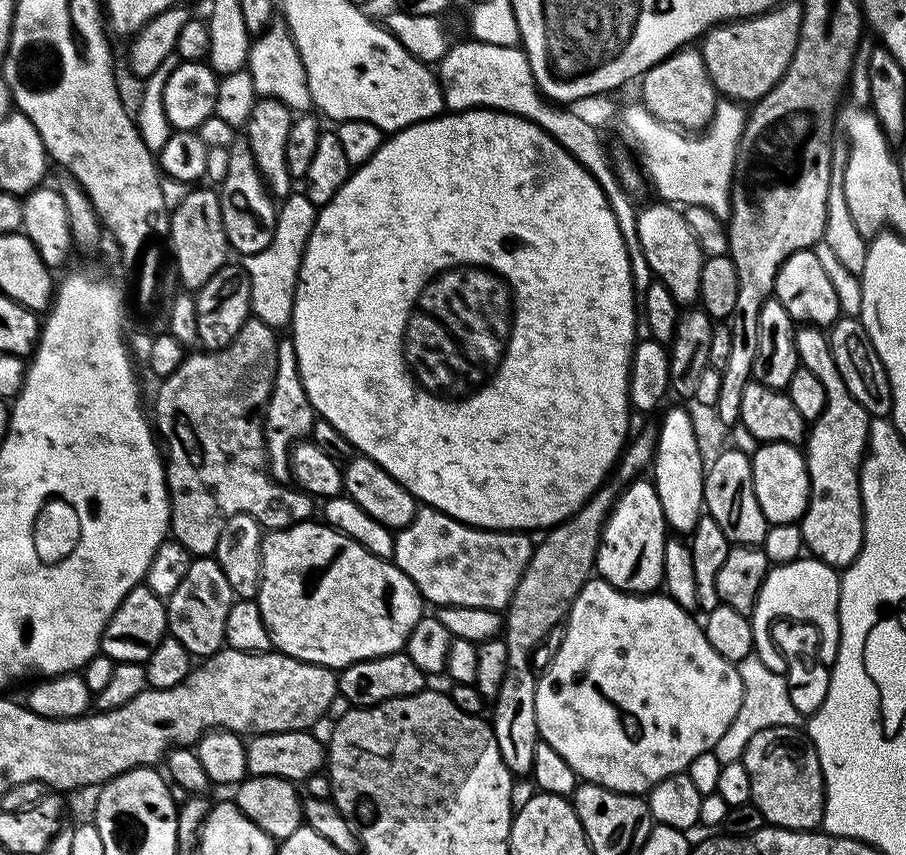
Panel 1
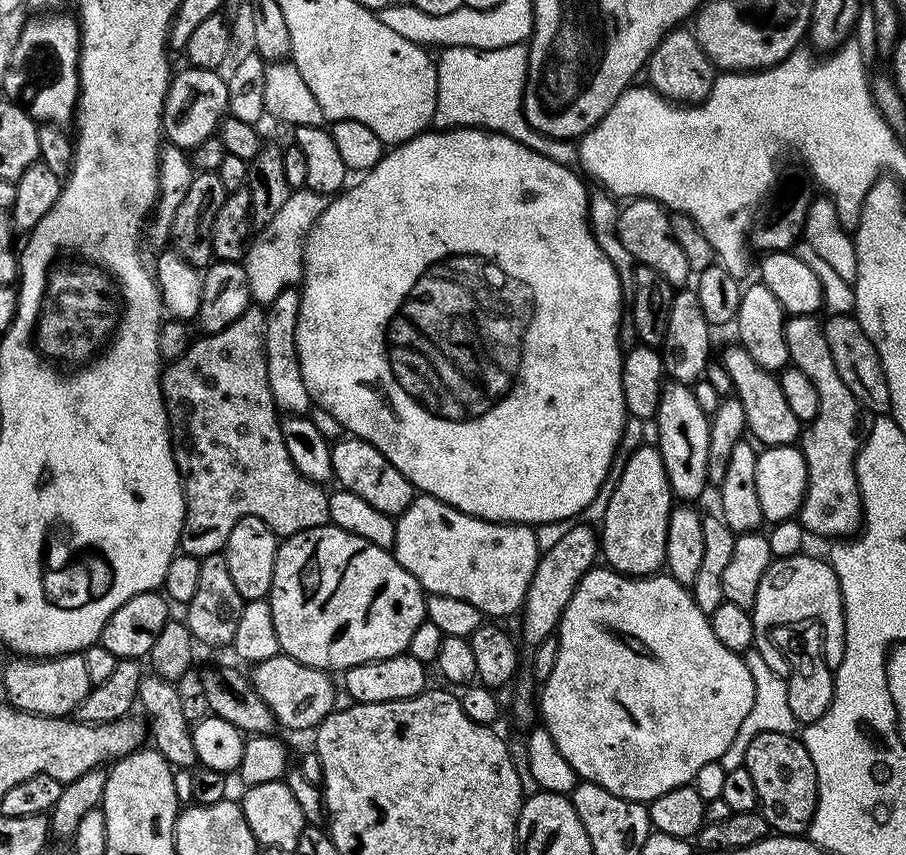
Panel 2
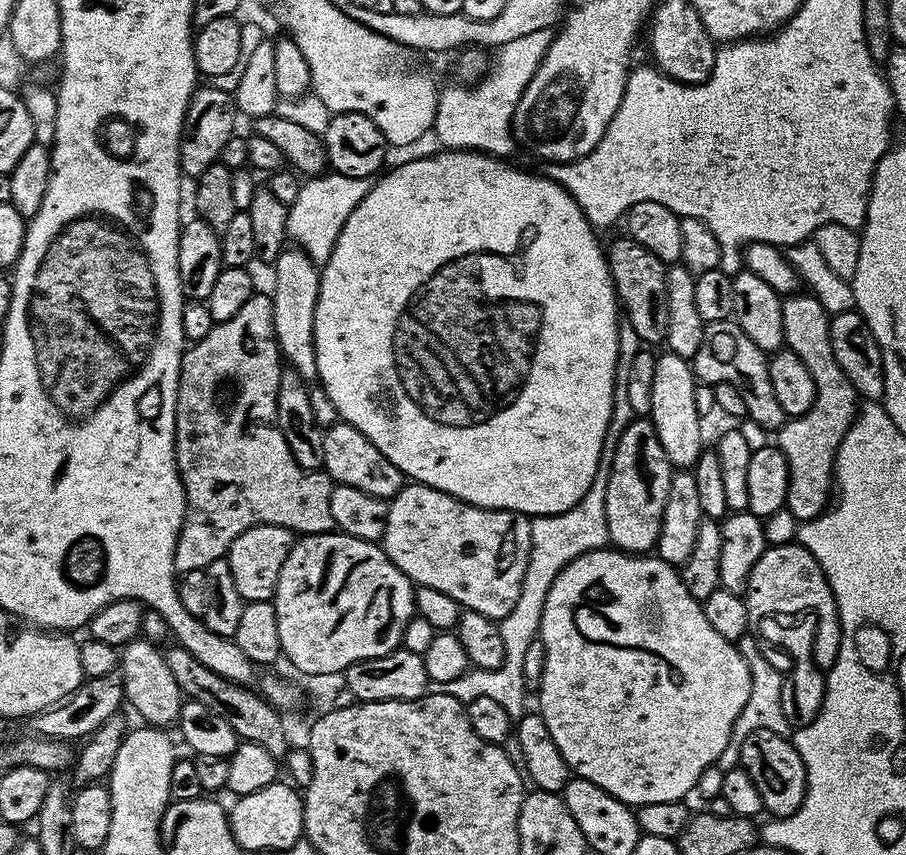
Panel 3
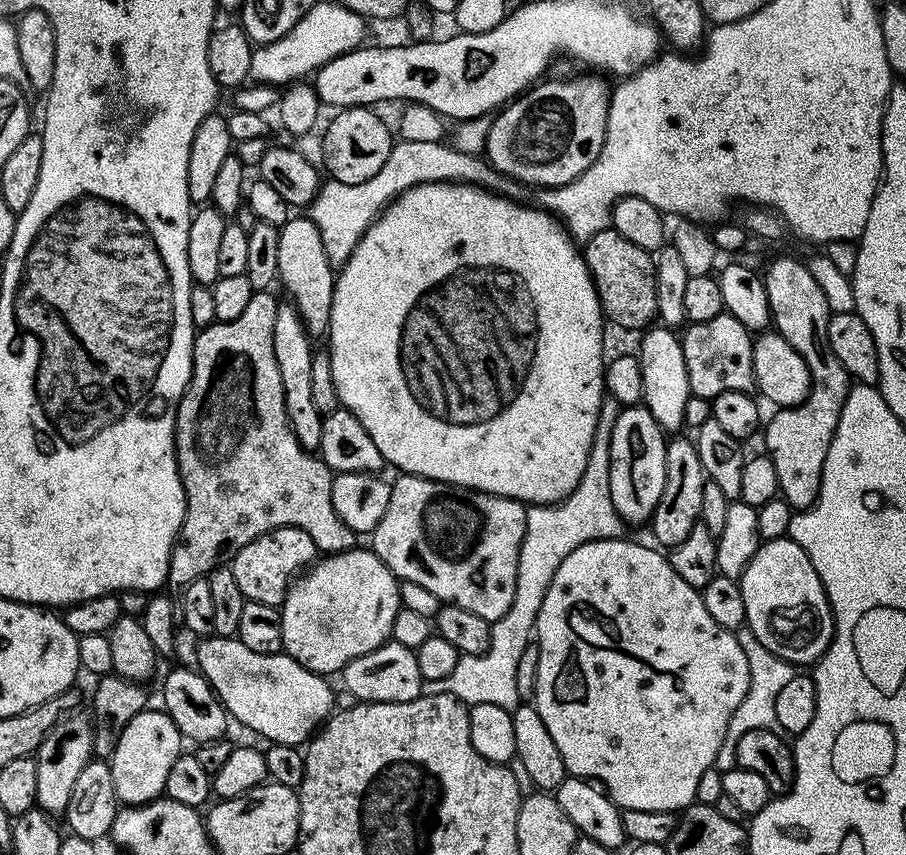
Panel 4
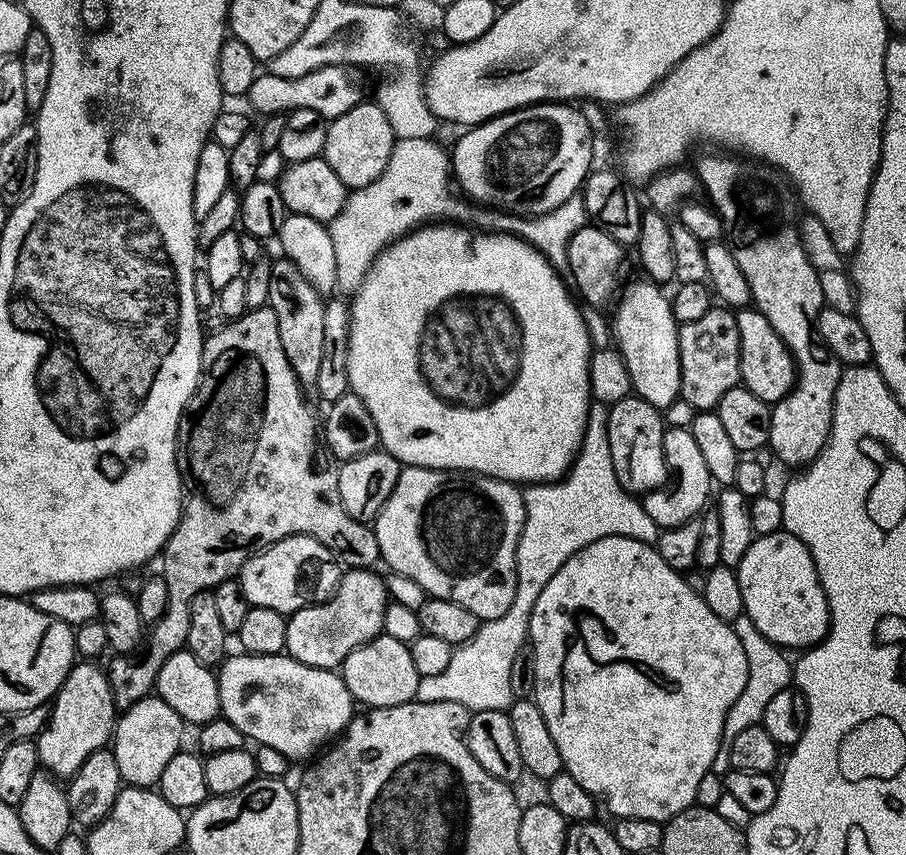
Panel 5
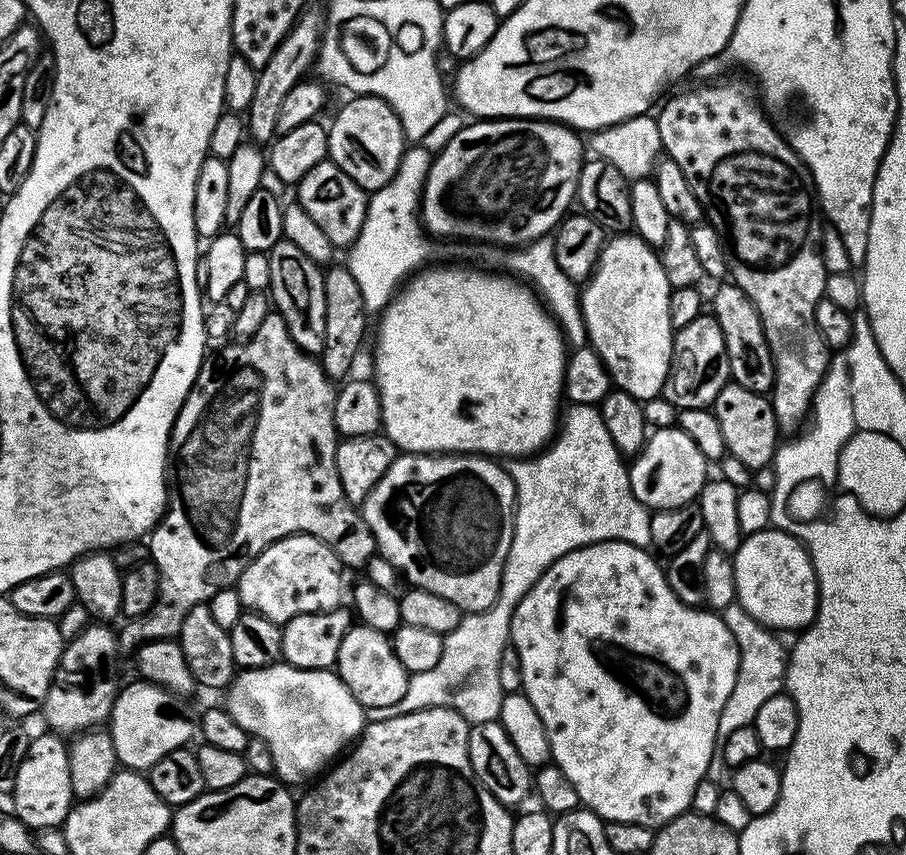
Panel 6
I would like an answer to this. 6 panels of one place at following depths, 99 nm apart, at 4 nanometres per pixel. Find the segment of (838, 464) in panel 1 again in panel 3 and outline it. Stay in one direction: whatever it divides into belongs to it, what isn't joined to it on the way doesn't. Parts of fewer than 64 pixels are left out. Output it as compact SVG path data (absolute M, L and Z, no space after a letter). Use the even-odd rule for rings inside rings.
M793 294L782 303L784 342L790 351L802 358L806 370L810 370L816 397L814 406L810 406L806 414L785 419L774 436L775 447L784 455L788 467L786 507L797 522L818 518L829 507L834 496L836 451L858 411L854 386L850 386L850 378L842 374L842 366L838 366L838 358L834 358L828 325L830 315L816 296L800 295Z

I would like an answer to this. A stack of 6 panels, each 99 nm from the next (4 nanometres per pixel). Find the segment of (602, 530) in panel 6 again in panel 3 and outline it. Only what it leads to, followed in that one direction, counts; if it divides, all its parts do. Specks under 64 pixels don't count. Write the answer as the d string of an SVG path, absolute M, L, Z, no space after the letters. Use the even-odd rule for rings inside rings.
M623 318L617 319L618 330L618 358L616 359L616 377L614 378L614 394L612 395L612 417L608 423L608 433L604 437L604 449L598 462L598 470L590 490L574 507L562 514L553 516L538 516L532 520L530 530L530 554L526 562L526 574L522 578L522 590L518 594L518 602L514 602L514 610L506 614L499 621L503 645L505 646L505 660L497 669L480 669L473 667L453 681L446 682L442 691L448 696L458 698L460 703L467 706L474 698L491 698L499 702L502 710L510 714L513 722L525 715L524 708L524 663L528 660L528 651L532 643L537 643L542 622L542 610L546 606L546 594L550 594L550 586L554 578L574 558L583 552L605 547L609 543L608 527L606 526L606 486L608 475L612 469L612 459L618 438L626 426L634 418L630 398L626 394L626 378L630 378L630 362L642 350L642 342L634 326Z

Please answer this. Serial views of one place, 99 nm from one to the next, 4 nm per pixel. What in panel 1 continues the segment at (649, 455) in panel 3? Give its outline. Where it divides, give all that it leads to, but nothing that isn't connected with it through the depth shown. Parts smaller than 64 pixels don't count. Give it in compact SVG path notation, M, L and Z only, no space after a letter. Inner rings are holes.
M633 479L632 485L619 493L619 499L608 513L608 521L600 531L594 555L595 575L619 592L629 594L652 594L664 583L666 525L662 503L659 502L656 485L651 479L644 479Z

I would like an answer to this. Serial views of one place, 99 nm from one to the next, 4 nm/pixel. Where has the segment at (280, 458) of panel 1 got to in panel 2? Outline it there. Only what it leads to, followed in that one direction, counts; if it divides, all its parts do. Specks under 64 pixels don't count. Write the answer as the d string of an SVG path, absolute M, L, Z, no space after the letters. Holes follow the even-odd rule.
M295 287L282 290L282 294L267 305L264 317L264 341L268 358L268 373L270 374L270 390L276 399L277 409L281 413L293 416L303 416L313 407L312 395L302 376L298 343L298 314L300 313L300 293Z

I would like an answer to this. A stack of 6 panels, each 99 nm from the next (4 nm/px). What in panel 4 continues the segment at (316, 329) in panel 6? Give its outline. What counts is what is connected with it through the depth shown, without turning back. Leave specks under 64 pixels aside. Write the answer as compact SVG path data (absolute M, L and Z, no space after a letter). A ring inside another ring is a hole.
M291 302L278 303L278 314L274 318L274 358L278 358L278 374L282 374L282 394L286 402L286 418L307 452L315 453L322 442L324 416L314 406L311 381L311 362L314 353L313 337L309 336L296 305Z

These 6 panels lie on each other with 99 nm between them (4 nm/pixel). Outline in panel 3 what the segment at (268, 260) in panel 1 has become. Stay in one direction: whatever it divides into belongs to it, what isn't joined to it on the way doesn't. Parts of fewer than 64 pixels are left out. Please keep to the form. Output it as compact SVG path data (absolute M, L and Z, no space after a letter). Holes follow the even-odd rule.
M334 171L305 179L298 190L298 198L294 198L294 202L288 209L287 239L293 245L303 248L305 252L316 254L316 251L323 246L324 235L328 232L324 224L335 225L350 218L354 206L358 206L358 202L366 198L372 185L371 179L350 178Z

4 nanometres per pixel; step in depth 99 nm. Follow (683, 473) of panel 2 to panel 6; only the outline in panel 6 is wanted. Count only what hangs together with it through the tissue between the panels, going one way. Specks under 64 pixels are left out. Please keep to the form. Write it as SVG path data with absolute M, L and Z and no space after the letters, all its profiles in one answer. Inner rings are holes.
M616 234L605 243L592 275L579 293L580 312L587 332L587 343L604 359L613 385L641 402L652 400L665 391L668 371L672 365L672 337L670 298L672 284L668 281L664 261L657 249L635 234Z

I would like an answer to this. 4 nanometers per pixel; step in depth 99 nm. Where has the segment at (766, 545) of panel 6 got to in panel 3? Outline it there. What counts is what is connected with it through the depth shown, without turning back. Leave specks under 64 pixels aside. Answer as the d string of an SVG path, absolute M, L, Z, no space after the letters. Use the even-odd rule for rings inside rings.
M798 542L769 546L762 554L762 558L754 562L754 570L748 579L746 599L748 601L748 627L751 635L756 637L756 643L760 645L764 656L773 655L773 644L789 656L789 661L811 661L818 668L825 670L831 668L840 645L840 616L836 612L836 599L832 593L832 587L822 574L814 554L810 554L810 550L806 550Z

